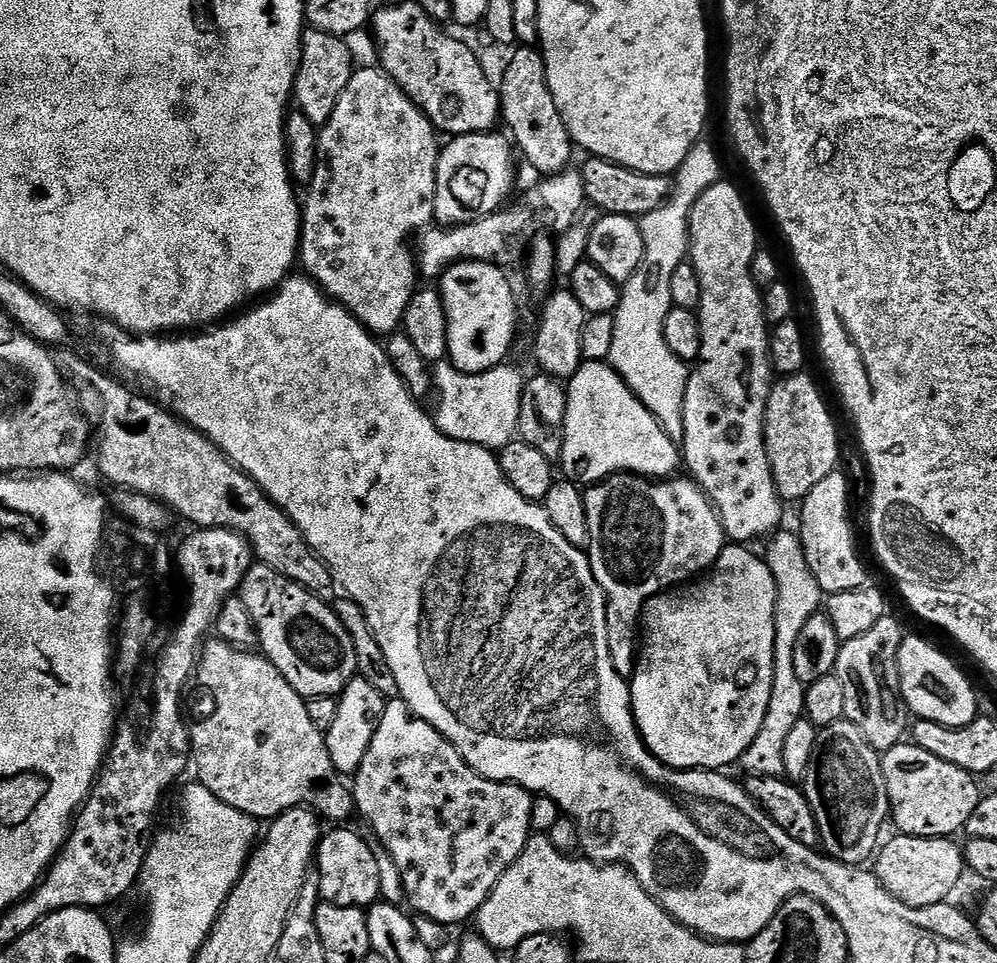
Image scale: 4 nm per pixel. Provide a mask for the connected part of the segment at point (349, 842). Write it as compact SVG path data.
M336 826L333 832L325 831L320 837L320 842L314 857L314 872L318 877L320 886L319 899L325 904L350 906L351 908L367 909L377 903L380 896L380 864L376 861L376 852L356 832L351 832L348 826Z

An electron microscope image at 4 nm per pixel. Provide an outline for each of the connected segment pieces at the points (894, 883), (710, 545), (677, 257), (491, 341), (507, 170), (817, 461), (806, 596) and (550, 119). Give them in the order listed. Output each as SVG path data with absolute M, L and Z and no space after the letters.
M899 834L893 837L888 845L885 843L879 849L874 860L876 877L884 889L894 894L896 900L915 908L945 903L951 897L948 895L959 886L960 875L966 872L961 845L952 844L956 842L948 838L918 838Z
M617 474L584 492L588 561L608 600L610 658L625 678L636 671L638 629L648 599L707 573L726 546L723 522L707 494L691 478L676 479Z
M701 138L697 140L696 145L690 150L690 154L686 154L686 158L682 162L682 166L674 174L674 183L672 185L672 193L668 196L662 206L658 206L654 210L650 210L645 216L639 217L638 223L642 230L642 242L644 243L644 257L642 262L638 266L636 275L632 276L622 286L620 293L620 305L617 306L614 313L614 346L610 346L610 354L607 358L607 363L611 364L614 371L623 378L626 383L630 386L630 390L633 394L641 400L645 406L650 410L650 414L654 414L654 418L664 428L666 433L671 440L680 442L684 439L684 399L686 398L686 386L688 385L688 378L690 375L690 368L685 361L678 358L678 354L674 354L674 350L670 350L670 346L666 346L666 334L664 333L664 323L666 322L666 314L670 314L670 310L674 307L672 299L670 298L670 277L674 274L674 270L678 270L680 264L685 263L689 259L690 253L688 251L688 219L692 213L692 207L698 202L698 198L704 191L710 186L721 183L722 176L720 176L720 156L716 153L714 145L708 141L708 138Z
M459 260L439 277L438 291L448 323L446 356L459 372L478 374L505 363L516 340L516 296L498 265L491 260Z
M499 131L472 132L468 136L449 139L440 150L436 167L436 215L441 225L468 224L481 216L491 216L505 207L504 199L512 192L516 184L517 153L514 144L507 135L499 136Z
M808 374L785 376L773 383L764 415L764 445L781 501L803 502L822 478L837 471L840 440L836 437L836 424L819 386Z
M777 531L771 537L772 545L768 548L766 559L768 569L776 583L776 637L774 638L774 686L770 694L770 706L766 710L766 718L762 722L762 730L758 730L758 738L748 747L746 761L752 767L752 770L758 770L762 776L784 776L784 763L782 754L786 747L786 738L790 735L790 729L794 727L794 722L798 722L804 716L804 690L805 685L794 674L794 642L798 642L798 633L810 618L817 615L822 608L822 593L810 566L806 562L804 547L800 541L799 535L795 531L782 532Z
M520 46L509 55L506 74L502 74L498 91L500 114L503 123L508 123L507 131L519 155L523 159L525 156L529 166L534 171L541 172L541 177L557 176L565 171L571 165L568 163L572 160L572 152L574 153L572 135L566 130L566 122L562 122L562 114L558 114L558 106L554 106L554 94L550 94L546 78L544 54L539 47Z

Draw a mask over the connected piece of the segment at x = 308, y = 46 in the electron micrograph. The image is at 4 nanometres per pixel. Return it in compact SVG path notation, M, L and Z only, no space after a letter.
M309 27L300 37L300 49L302 58L296 75L294 104L313 125L323 126L330 118L342 90L346 90L346 82L350 82L354 71L352 55L347 39L313 27Z

